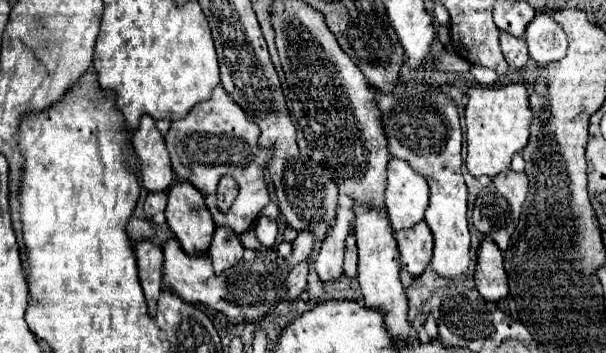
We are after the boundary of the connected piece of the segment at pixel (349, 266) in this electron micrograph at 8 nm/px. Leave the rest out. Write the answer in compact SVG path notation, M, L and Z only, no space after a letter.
M348 235L348 239L346 239L346 259L344 259L344 273L348 277L356 277L356 263L358 263L356 237Z

